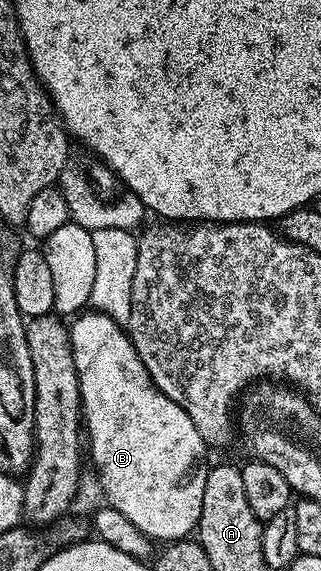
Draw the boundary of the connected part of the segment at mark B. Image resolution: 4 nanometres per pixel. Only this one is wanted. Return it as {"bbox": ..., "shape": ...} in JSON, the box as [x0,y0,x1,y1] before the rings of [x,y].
{"bbox":[69,311,210,543],"shape":[[[95,311],[81,312],[72,322],[69,341],[80,384],[82,429],[86,434],[87,452],[88,449],[92,452],[92,465],[108,496],[105,497],[107,504],[113,505],[153,542],[171,543],[195,534],[202,515],[203,492],[210,468],[210,461],[207,461],[209,450],[202,435],[198,435],[198,427],[194,427],[190,415],[186,415],[174,399],[167,397],[153,383],[121,322]]]}

